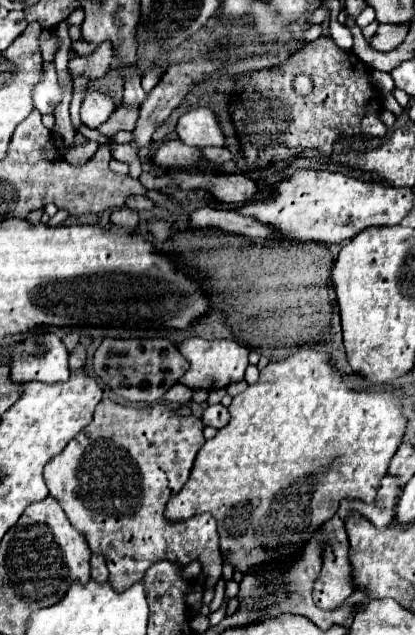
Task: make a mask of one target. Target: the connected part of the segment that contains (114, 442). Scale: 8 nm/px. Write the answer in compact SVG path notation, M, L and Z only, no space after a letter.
M102 399L92 423L46 465L44 479L50 495L86 537L90 551L106 557L110 583L116 591L142 579L146 569L162 559L182 565L198 559L208 575L205 588L215 588L222 576L216 519L204 513L184 521L168 521L164 515L170 495L188 481L194 457L206 441L202 429L204 423L198 417L178 415L162 403L134 409Z

